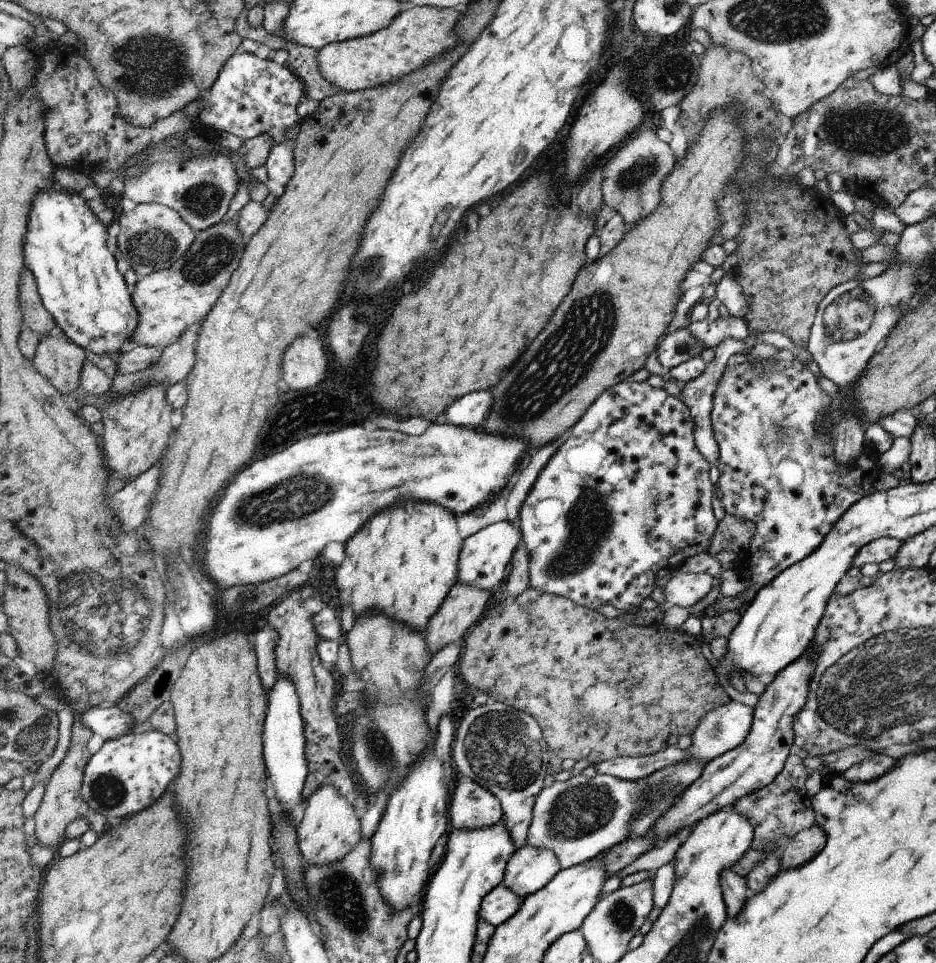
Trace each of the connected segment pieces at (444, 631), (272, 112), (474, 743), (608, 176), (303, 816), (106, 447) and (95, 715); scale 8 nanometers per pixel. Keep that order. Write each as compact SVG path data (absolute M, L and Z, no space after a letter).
M456 582L454 586L448 592L446 600L442 602L438 612L432 616L432 620L428 622L428 628L422 633L426 642L426 648L430 655L436 654L438 650L442 650L444 646L448 644L454 644L458 642L460 638L464 638L464 634L468 632L468 628L472 624L476 624L482 617L485 610L488 599L490 598L491 591L484 592L476 586L470 586L470 584L460 584Z
M236 52L219 72L214 86L202 96L202 110L198 121L209 131L230 132L247 141L256 136L270 134L275 144L288 140L294 122L298 122L296 106L304 94L300 79L288 70L269 59L260 60L258 56L246 52Z
M502 702L484 703L470 709L461 719L451 752L455 774L464 774L462 779L472 779L498 798L504 826L518 850L526 846L533 806L549 774L551 750L535 718Z
M649 125L638 130L634 136L611 152L601 169L603 176L601 191L604 203L622 216L626 230L630 229L638 218L650 214L658 206L660 202L658 188L662 186L664 174L668 176L674 164L672 148L660 140L657 131Z
M334 786L319 788L303 805L297 822L297 844L305 864L334 864L350 855L360 842L361 826L352 802L346 800L339 789Z
M150 386L148 390L136 392L136 394L126 394L126 396L118 396L118 394L91 395L88 393L84 405L94 405L102 412L102 428L104 428L103 436L103 455L107 470L112 476L119 478L122 482L132 482L144 472L148 472L150 468L158 464L162 456L167 451L167 446L170 443L171 435L174 433L172 426L172 406L166 402L167 388L164 386Z
M117 705L88 708L80 720L105 741L130 733L134 726L132 712L124 712Z

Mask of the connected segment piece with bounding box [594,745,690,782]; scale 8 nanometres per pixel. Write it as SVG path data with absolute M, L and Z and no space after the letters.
M676 745L666 747L666 750L643 757L618 757L614 760L607 760L595 764L596 772L600 774L608 774L620 780L630 780L632 782L646 778L650 774L654 774L656 770L662 770L666 766L678 764L682 760L688 760L690 754L686 754L684 750L679 750Z

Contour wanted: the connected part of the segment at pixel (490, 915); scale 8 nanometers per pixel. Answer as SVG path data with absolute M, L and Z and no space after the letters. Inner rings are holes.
M500 883L483 898L479 916L497 927L514 916L521 904L522 898Z

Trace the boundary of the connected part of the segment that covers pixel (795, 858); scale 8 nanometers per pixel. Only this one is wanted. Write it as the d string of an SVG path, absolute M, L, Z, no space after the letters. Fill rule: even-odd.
M815 822L814 826L808 830L801 830L788 841L782 850L779 872L808 862L821 851L821 848L825 847L825 844L826 834L819 822Z

